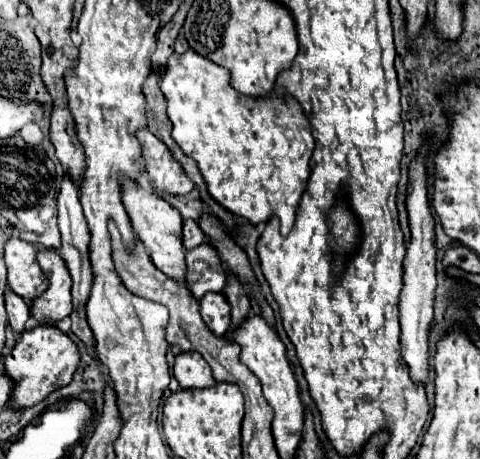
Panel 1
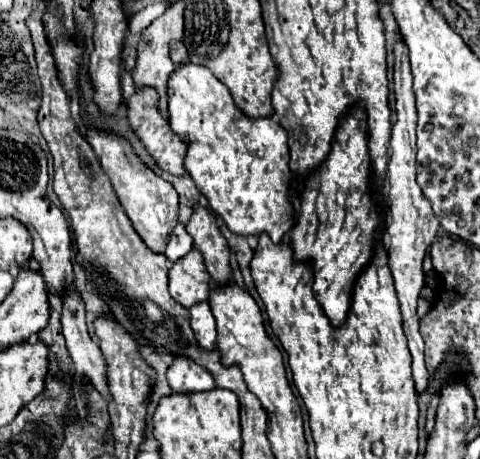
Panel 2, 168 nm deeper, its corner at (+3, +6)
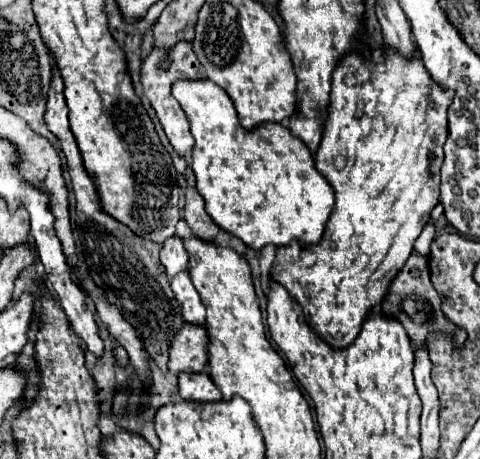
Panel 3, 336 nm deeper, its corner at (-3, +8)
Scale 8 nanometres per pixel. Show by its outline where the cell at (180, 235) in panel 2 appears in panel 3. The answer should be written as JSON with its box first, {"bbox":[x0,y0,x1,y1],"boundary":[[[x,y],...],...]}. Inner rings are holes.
{"bbox":[160,236,188,278],"boundary":[[[172,236],[162,244],[160,262],[166,268],[168,278],[174,278],[178,272],[188,268],[188,252],[186,252],[186,248],[184,248],[180,238]]]}

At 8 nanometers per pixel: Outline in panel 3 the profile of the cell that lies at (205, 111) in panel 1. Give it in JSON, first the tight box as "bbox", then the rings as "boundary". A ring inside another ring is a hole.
{"bbox":[172,80,334,250],"boundary":[[[178,80],[172,96],[190,122],[194,136],[190,166],[212,220],[252,250],[268,244],[286,246],[290,240],[318,244],[334,208],[334,192],[314,168],[308,146],[282,124],[268,122],[250,132],[244,130],[230,96],[212,80]]]}

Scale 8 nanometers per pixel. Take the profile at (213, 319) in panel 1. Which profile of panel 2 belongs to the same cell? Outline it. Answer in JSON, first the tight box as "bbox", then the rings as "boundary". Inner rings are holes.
{"bbox":[190,302,216,350],"boundary":[[[198,302],[198,306],[190,308],[190,326],[196,334],[198,344],[204,350],[214,348],[216,344],[216,326],[214,326],[214,314],[210,314],[210,304],[208,302]]]}

